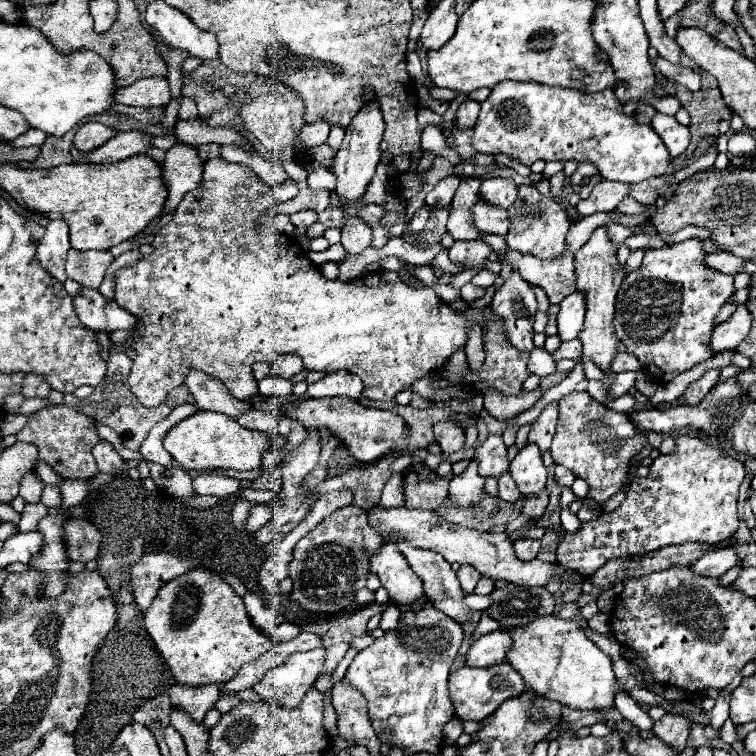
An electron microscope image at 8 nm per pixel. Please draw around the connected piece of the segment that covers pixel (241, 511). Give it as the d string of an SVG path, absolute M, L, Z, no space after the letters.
M237 498L237 504L233 506L233 512L231 512L231 518L233 518L233 526L235 530L243 532L245 530L245 522L247 522L247 516L249 516L249 510L251 510L253 504Z

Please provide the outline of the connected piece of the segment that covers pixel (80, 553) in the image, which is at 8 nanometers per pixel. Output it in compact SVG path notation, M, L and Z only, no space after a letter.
M71 518L63 524L63 534L69 560L79 560L79 562L95 560L101 544L101 534L93 524L81 518Z

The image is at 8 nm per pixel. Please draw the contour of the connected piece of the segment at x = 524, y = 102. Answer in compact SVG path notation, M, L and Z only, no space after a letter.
M503 80L497 84L489 98L481 102L481 112L477 118L477 124L473 126L473 138L471 146L477 152L483 154L507 154L517 158L521 164L531 166L535 160L589 160L599 168L599 174L607 180L637 184L653 176L663 176L669 170L669 152L663 144L663 140L653 132L651 126L639 126L633 116L623 114L623 104L617 100L613 88L607 88L603 92L577 92L573 88L561 88L561 86L545 86L545 84L533 84L533 82L515 82L515 80Z

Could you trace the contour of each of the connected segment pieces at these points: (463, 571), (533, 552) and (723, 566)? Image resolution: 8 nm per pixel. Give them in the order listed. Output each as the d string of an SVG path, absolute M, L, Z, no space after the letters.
M465 564L465 566L461 566L461 568L457 570L457 578L459 578L459 582L461 582L461 588L471 594L473 588L475 588L475 584L477 584L477 580L481 578L481 574L479 574L473 566Z
M521 538L517 542L513 542L513 548L515 548L515 556L523 562L529 562L537 556L539 552L539 546L541 542L539 540L529 540L529 538Z
M723 546L717 550L709 550L707 554L703 554L695 564L693 570L701 576L711 576L711 578L719 578L723 576L729 568L733 568L739 562L737 552L733 546Z

